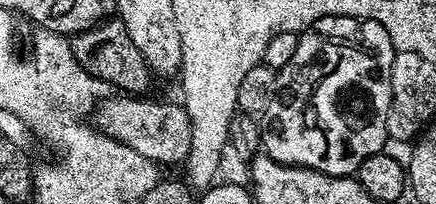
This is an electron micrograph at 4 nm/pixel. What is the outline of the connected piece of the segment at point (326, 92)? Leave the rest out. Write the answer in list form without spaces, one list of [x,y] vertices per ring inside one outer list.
[[[325,17],[316,24],[303,29],[296,51],[292,54],[292,59],[284,63],[282,69],[276,73],[276,87],[274,88],[276,99],[268,103],[266,112],[261,114],[261,152],[265,156],[283,161],[286,165],[299,165],[301,169],[315,169],[324,175],[333,177],[349,177],[357,174],[360,163],[368,159],[368,155],[376,155],[383,152],[387,143],[386,120],[388,119],[388,107],[392,103],[392,63],[394,62],[395,47],[388,31],[380,27],[380,23],[375,21],[364,21],[360,17]]]

